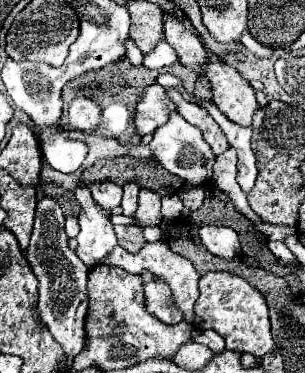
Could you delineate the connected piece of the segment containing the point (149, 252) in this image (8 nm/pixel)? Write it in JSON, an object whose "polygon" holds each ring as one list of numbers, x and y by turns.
{"polygon":[[153,242,153,244,145,244,137,254,129,254,127,250,123,250,121,246,115,246,113,252,109,252,103,260,99,260,99,264,109,264,109,266,119,266,123,270,133,270,133,274,139,274,143,270,149,270,151,274,155,274,157,278,163,278,171,292,173,292,173,300,177,304,177,308,183,312,183,320,187,324,193,324,193,306,195,306,195,300,199,296,199,290,197,290,197,282,199,282,199,274,197,270,193,268,193,264,175,254,171,248,167,248,163,242]]}

